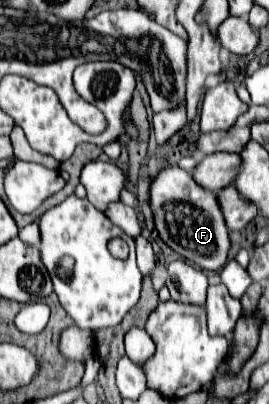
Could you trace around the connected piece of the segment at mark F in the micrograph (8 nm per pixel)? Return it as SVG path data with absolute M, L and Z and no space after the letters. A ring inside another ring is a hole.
M164 168L152 182L150 204L160 238L182 258L208 272L220 272L228 262L230 230L222 216L216 192L206 192L182 168Z

